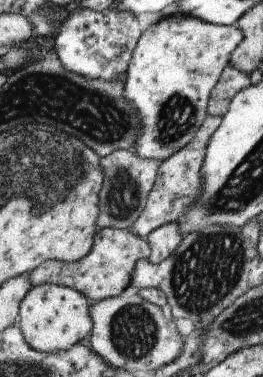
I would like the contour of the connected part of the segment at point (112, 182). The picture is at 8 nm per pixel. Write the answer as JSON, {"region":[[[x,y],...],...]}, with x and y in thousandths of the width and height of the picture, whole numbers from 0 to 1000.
{"region":[[[441,398],[388,422],[395,491],[380,507],[380,565],[369,576],[369,607],[441,605],[487,610],[525,581],[559,536],[559,517],[582,499],[605,427],[586,419],[532,416],[498,398]]]}

